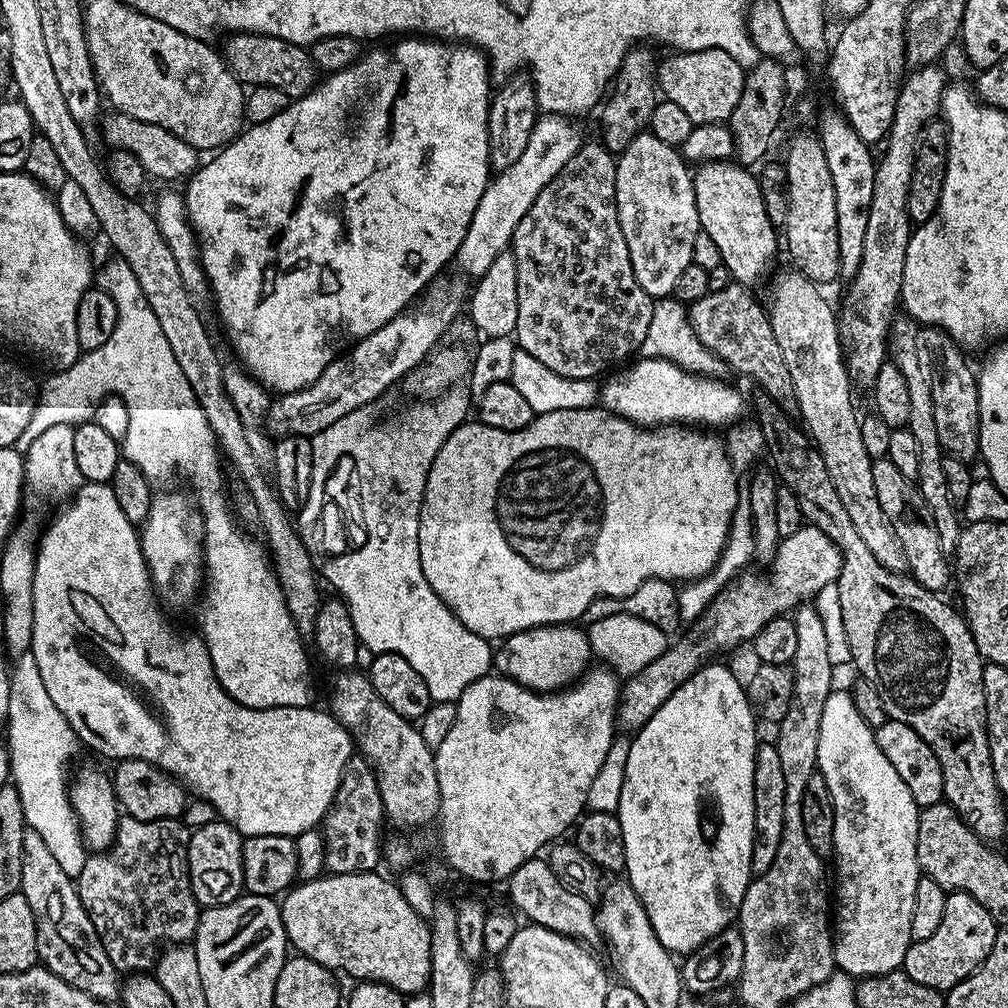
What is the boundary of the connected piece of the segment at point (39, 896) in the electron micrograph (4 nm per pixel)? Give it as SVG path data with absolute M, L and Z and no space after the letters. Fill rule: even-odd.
M25 831L22 838L22 882L20 893L30 902L34 912L34 926L38 936L39 963L49 968L62 982L90 994L96 1000L115 1001L122 987L121 973L110 962L94 922L80 901L76 892L76 881L62 870L62 862L54 858L50 846L42 842L36 832Z

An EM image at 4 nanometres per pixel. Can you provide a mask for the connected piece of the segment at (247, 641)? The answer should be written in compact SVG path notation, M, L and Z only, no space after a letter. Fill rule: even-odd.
M123 258L115 259L98 272L98 287L110 294L110 298L114 298L114 306L118 306L118 326L114 326L114 334L110 334L110 338L106 338L106 342L102 342L98 350L84 352L74 362L74 366L59 369L52 374L56 376L50 377L44 388L42 384L34 414L26 430L15 440L13 448L20 455L24 455L36 437L50 426L58 423L75 426L91 421L101 400L108 396L120 398L126 404L129 414L122 441L123 459L134 462L134 466L138 466L138 470L142 470L142 474L146 474L146 478L153 482L181 472L196 491L194 503L204 525L202 568L206 573L202 584L204 613L200 616L200 624L204 627L204 645L208 647L210 662L214 666L218 682L226 690L226 694L230 694L230 698L247 708L307 708L310 700L308 680L304 675L308 672L308 656L304 653L303 642L300 641L303 640L302 634L290 618L284 592L270 571L263 549L259 549L236 529L237 521L234 519L230 500L228 504L228 496L224 493L225 465L222 463L222 454L215 436L210 430L210 422L206 422L206 414L198 398L194 398L194 390L190 390L190 382L186 382L182 366L178 366L178 358L174 358L174 350L170 350L170 342L166 342L166 334L162 334L162 326L158 326L154 310L150 310L150 302L146 302L146 294L142 294L142 286L138 286L134 270L130 270Z

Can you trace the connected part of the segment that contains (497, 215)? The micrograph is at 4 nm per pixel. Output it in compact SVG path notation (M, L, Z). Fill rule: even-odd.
M552 113L541 115L521 157L489 181L482 198L479 199L474 218L467 228L466 238L459 244L459 250L454 257L455 264L465 273L462 273L465 277L479 279L490 268L498 254L509 249L514 230L534 204L534 199L580 149L584 137L581 130L573 124L575 123L569 117Z

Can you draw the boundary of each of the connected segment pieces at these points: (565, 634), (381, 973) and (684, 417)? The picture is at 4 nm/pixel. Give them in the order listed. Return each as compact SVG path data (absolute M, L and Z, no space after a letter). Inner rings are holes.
M575 623L544 624L541 628L527 628L505 636L494 652L494 668L499 675L518 682L533 692L555 692L576 683L584 675L593 659L588 634Z
M376 870L354 874L321 874L315 880L305 880L283 893L279 901L282 926L288 935L288 943L305 961L321 964L337 973L345 972L356 982L388 984L395 992L415 994L427 989L430 978L429 921L400 892L399 883L379 876Z
M643 357L637 361L611 373L601 385L598 400L605 411L643 427L682 424L720 430L716 428L732 424L739 418L740 396L730 385L723 384L723 379L698 376L661 358Z

